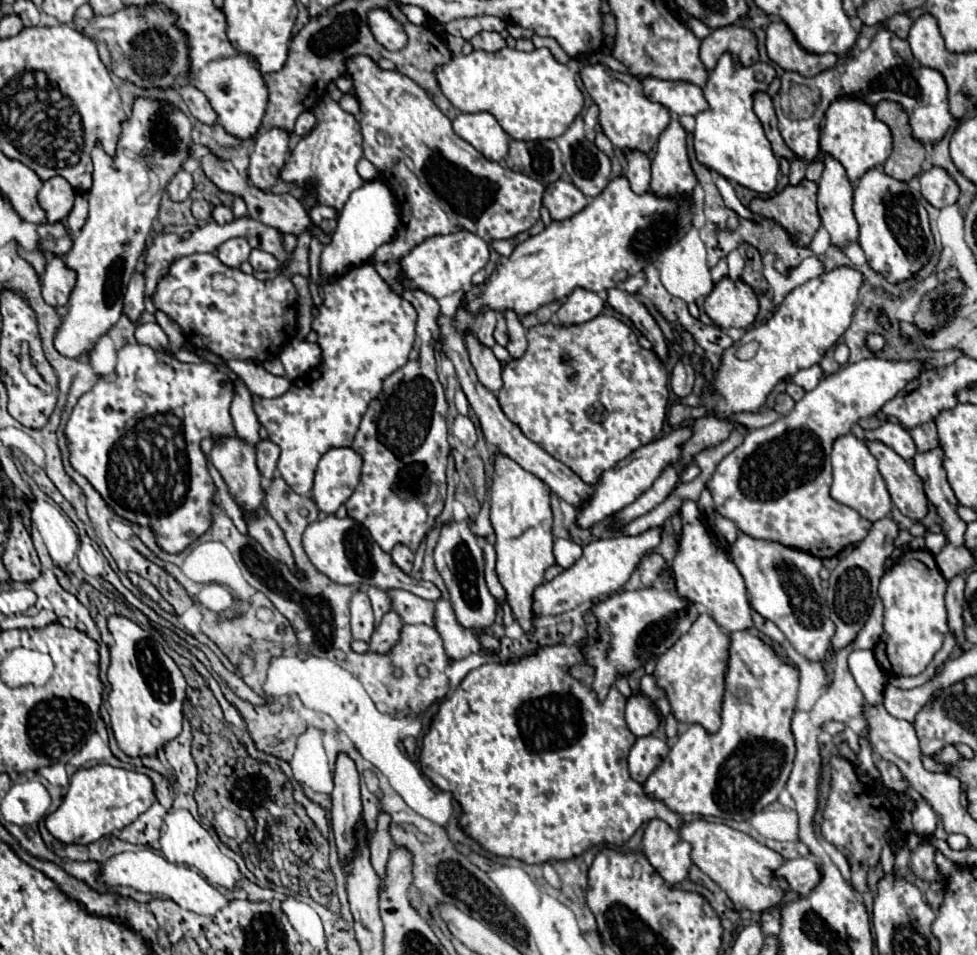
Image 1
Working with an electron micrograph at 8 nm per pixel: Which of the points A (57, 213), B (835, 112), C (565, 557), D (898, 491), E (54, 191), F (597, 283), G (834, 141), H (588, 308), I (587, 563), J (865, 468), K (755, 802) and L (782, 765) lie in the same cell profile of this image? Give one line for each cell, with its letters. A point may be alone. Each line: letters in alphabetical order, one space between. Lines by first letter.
A E
B G
C
D
F
H
I
J
K L

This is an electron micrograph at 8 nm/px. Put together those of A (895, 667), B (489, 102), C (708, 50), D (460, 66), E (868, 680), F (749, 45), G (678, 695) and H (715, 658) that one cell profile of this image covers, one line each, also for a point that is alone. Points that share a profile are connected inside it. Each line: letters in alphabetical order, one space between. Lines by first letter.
A
B D
C F
E
G H

